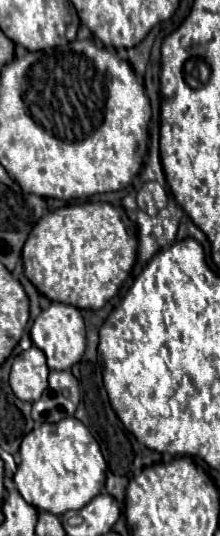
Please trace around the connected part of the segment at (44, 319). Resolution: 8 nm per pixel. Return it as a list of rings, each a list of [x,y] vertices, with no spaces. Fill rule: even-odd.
[[[52,303],[48,309],[44,309],[36,317],[30,337],[32,337],[32,343],[44,351],[50,369],[58,369],[58,371],[70,369],[74,363],[82,359],[84,349],[86,349],[86,327],[84,327],[80,309],[66,303]]]

